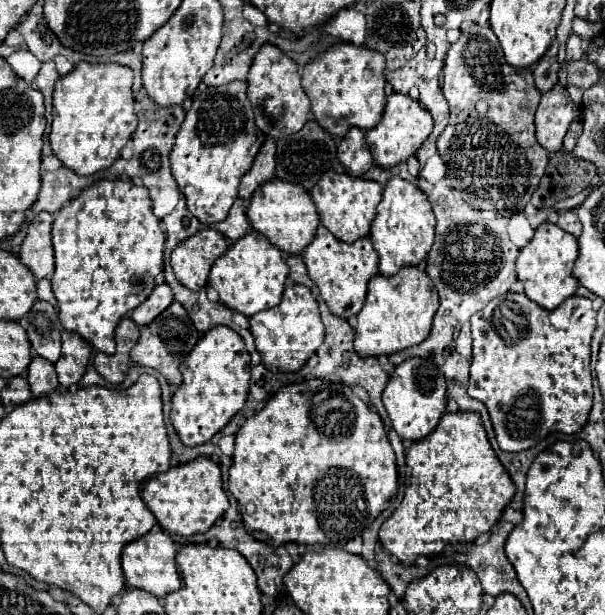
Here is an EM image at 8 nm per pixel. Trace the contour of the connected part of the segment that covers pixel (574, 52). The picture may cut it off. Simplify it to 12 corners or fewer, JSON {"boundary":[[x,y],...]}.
{"boundary":[[570,35],[566,43],[566,61],[584,55],[580,37]]}

